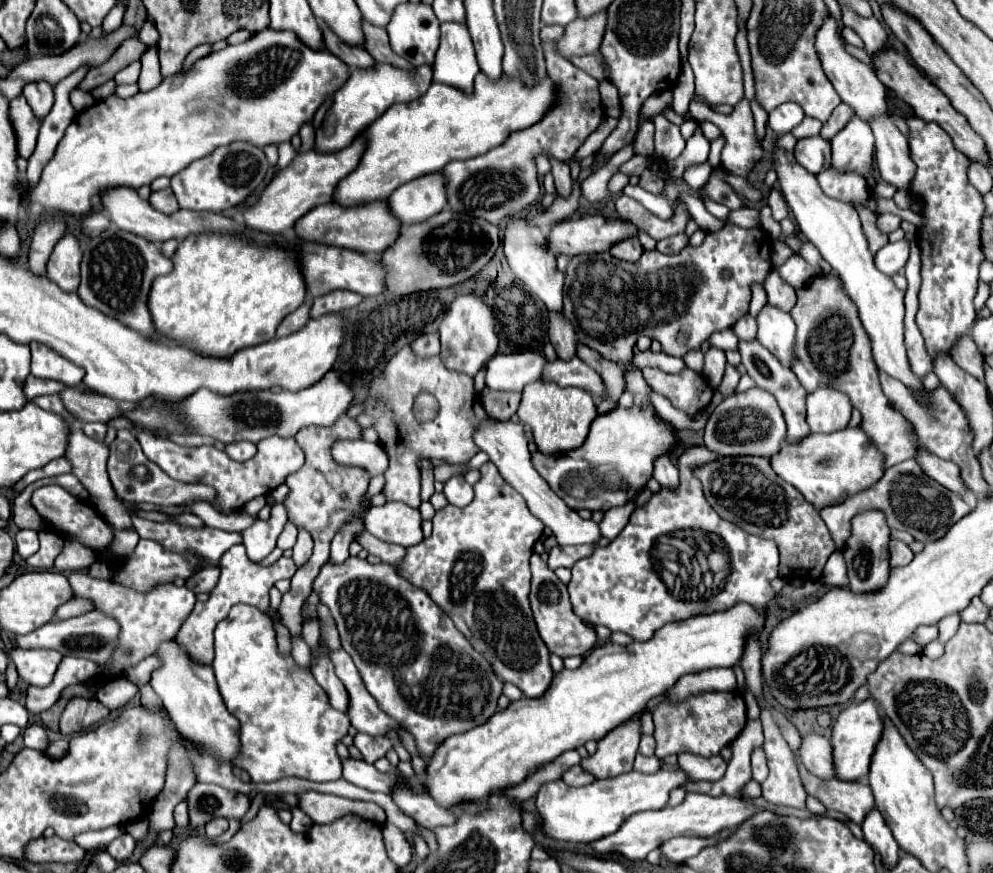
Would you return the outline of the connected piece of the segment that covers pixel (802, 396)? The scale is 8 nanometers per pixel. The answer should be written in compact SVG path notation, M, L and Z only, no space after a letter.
M740 341L740 355L742 355L742 365L746 367L748 375L756 381L756 385L768 393L772 393L784 413L786 425L788 425L788 443L798 443L804 437L810 435L810 429L806 425L806 391L800 384L795 373L786 369L768 349L764 349L758 341Z

